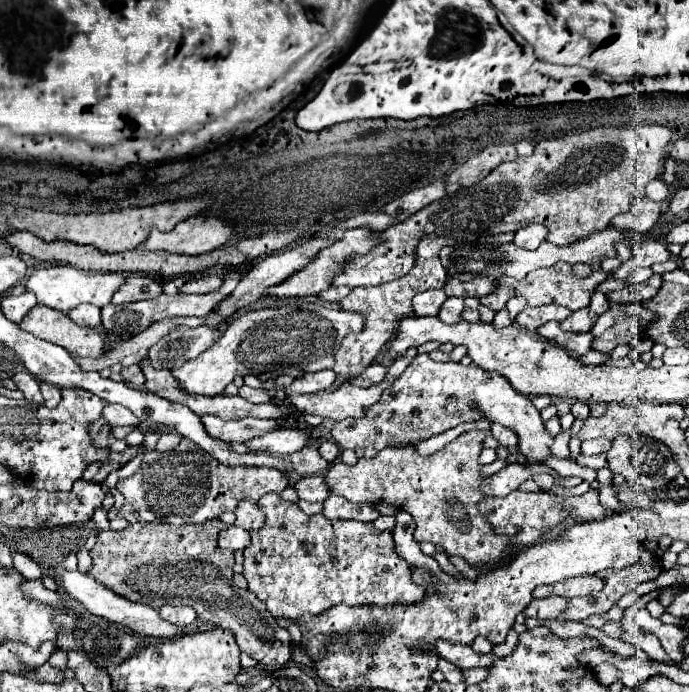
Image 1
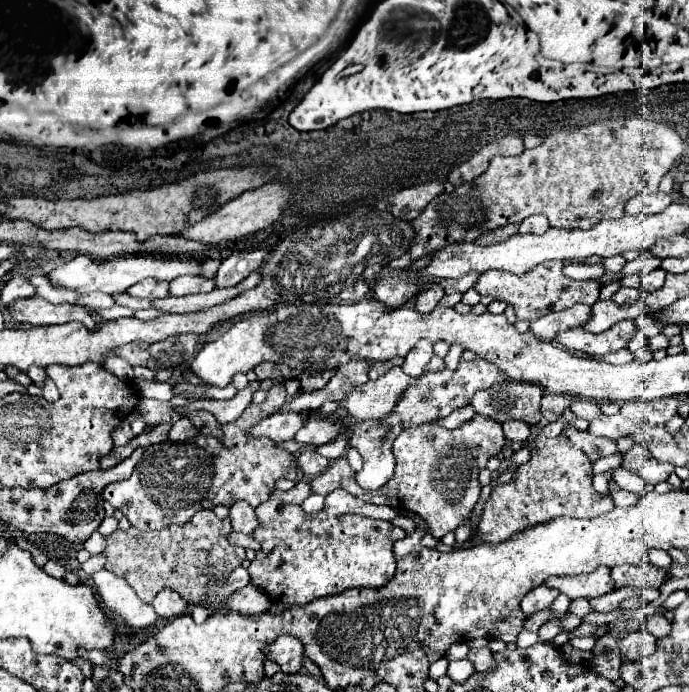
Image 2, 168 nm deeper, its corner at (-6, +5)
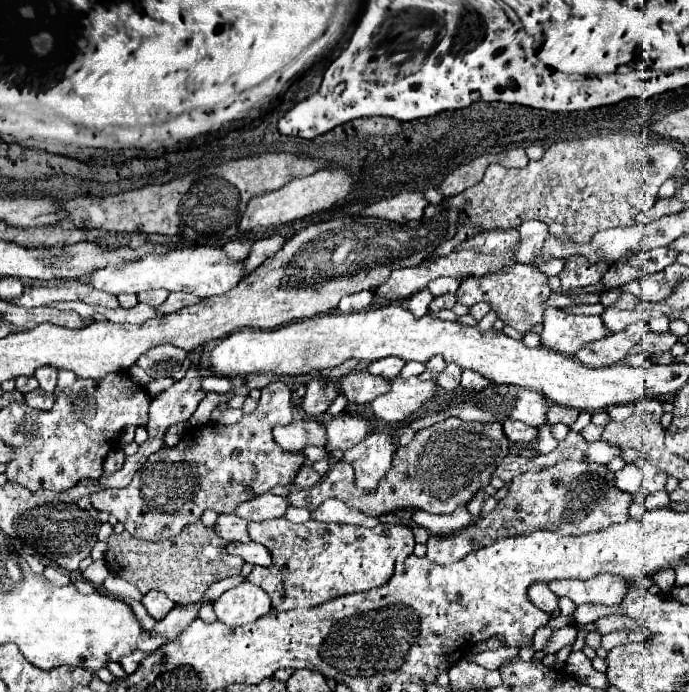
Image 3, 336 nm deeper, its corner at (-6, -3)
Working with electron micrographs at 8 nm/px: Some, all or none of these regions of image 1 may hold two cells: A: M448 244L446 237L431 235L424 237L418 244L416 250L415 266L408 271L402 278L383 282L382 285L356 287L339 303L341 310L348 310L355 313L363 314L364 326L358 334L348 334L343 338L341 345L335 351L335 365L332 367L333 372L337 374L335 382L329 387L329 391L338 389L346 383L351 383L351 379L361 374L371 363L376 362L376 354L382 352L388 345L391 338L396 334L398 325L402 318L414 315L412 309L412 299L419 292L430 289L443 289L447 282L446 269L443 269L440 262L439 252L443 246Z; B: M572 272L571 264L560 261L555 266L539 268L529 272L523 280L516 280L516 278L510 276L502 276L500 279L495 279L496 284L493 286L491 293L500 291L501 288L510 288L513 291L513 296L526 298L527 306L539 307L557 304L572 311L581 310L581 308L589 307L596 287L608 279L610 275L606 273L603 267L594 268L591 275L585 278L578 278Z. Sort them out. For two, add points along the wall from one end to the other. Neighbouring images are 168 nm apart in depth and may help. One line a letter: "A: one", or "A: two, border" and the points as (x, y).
A: one
B: one

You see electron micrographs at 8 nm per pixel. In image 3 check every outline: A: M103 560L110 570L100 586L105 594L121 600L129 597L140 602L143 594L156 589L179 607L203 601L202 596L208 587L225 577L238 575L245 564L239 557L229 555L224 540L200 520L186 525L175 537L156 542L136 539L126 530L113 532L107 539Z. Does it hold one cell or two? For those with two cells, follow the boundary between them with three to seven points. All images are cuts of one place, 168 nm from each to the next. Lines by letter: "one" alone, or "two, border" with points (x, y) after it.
A: two, border (110, 574), (113, 573), (131, 582), (142, 594)

